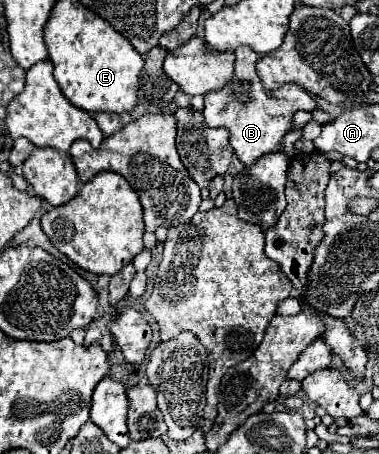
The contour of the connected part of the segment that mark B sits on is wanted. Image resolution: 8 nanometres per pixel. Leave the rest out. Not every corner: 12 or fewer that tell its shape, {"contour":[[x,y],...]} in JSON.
{"contour":[[235,49],[235,75],[205,95],[205,123],[225,127],[251,167],[283,151],[297,111],[315,111],[287,83],[263,91],[257,55]]}

